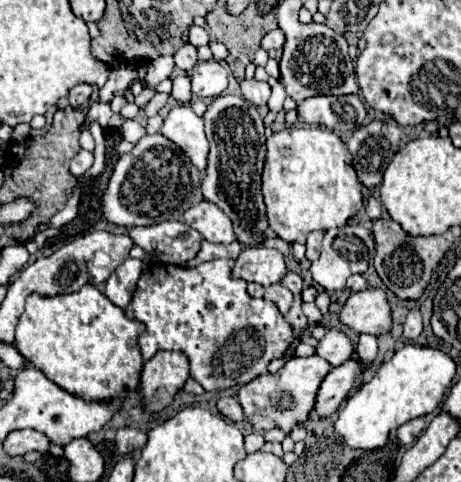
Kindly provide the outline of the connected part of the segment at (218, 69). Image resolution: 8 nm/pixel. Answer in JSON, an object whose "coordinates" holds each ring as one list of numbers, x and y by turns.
{"coordinates":[[200,61,192,71,192,93,196,97,218,97,228,87,228,69,218,61]]}

